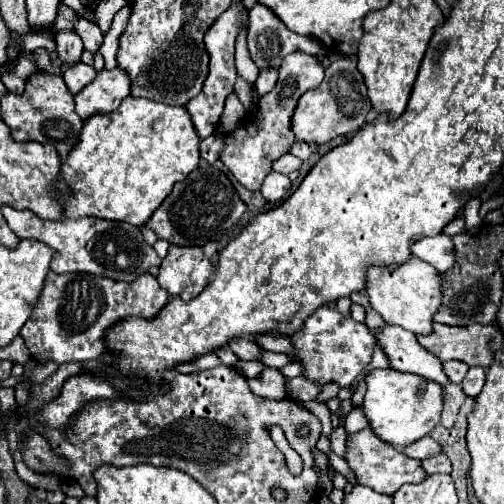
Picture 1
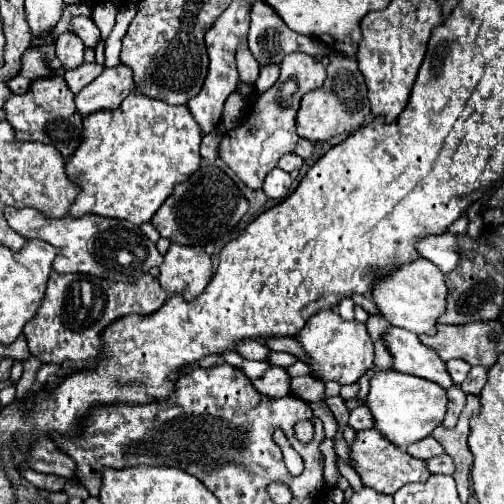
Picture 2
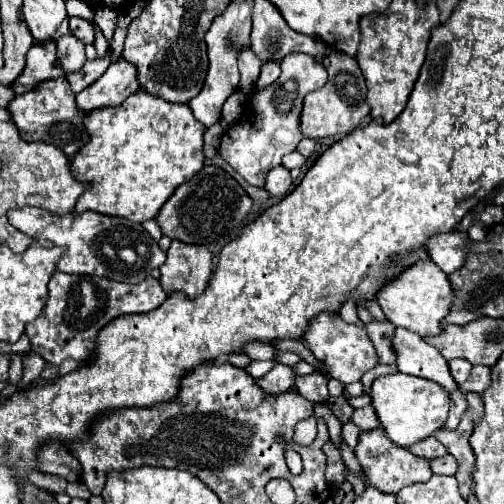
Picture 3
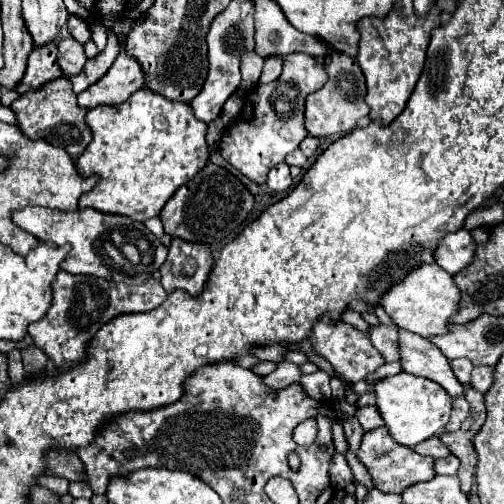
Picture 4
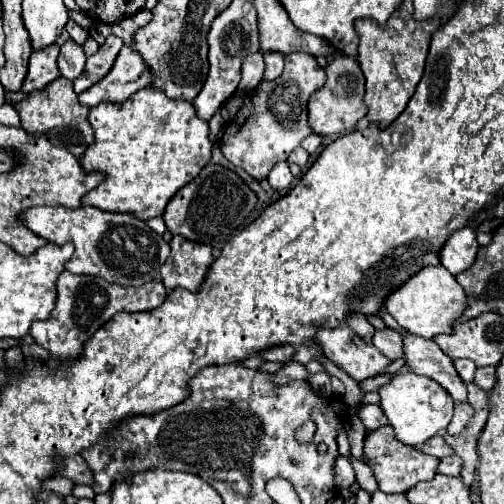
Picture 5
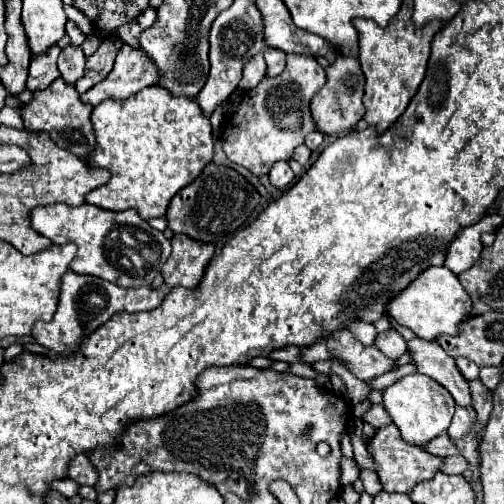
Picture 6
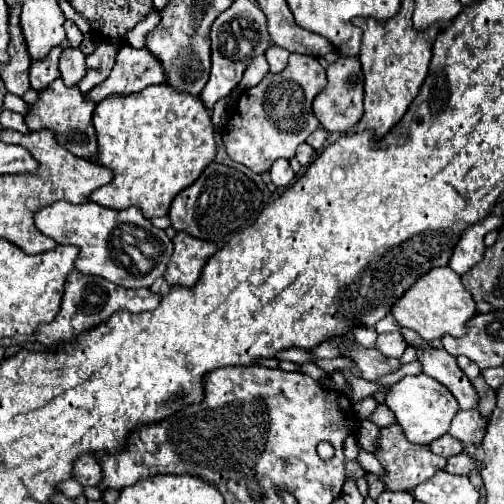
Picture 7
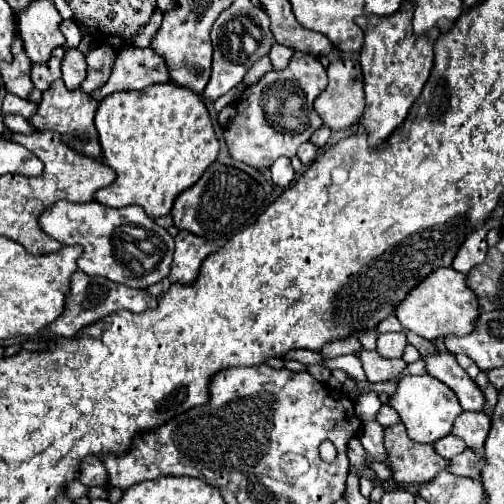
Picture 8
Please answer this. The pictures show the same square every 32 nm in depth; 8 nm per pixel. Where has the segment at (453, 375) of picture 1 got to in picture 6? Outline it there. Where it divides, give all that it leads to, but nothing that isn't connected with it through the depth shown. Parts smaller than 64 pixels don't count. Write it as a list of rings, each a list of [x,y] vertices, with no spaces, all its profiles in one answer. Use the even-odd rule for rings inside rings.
[[[456,358],[456,368],[460,370],[460,374],[462,374],[468,382],[478,376],[478,366],[472,364],[472,360],[468,360],[468,358]]]

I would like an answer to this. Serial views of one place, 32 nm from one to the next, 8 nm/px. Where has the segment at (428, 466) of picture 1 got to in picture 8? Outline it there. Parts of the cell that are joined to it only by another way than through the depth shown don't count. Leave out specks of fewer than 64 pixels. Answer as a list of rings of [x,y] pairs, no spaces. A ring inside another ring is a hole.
[[[466,450],[466,452],[462,452],[460,456],[454,456],[454,458],[450,460],[450,464],[448,464],[446,470],[452,472],[452,474],[458,474],[458,476],[468,476],[468,478],[472,478],[472,476],[480,476],[482,466],[484,466],[484,460],[480,460],[480,458],[476,456],[476,452]]]

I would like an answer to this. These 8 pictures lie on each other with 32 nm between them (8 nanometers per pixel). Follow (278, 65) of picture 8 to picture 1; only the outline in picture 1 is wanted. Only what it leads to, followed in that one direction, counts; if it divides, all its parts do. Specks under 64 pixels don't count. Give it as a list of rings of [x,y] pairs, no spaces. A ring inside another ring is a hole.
[[[270,68],[270,70],[266,70],[266,72],[260,72],[260,76],[258,76],[256,84],[254,84],[258,96],[268,94],[268,92],[274,88],[276,80],[278,80],[278,70],[272,70],[272,68]]]

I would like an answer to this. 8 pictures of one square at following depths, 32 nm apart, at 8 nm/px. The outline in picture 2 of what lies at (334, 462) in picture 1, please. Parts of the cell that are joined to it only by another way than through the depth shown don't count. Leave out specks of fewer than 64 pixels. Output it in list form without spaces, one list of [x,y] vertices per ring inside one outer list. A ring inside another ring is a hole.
[[[337,459],[337,466],[341,475],[348,480],[354,491],[358,491],[360,488],[364,487],[358,474],[351,467],[349,467],[348,464],[341,459]]]

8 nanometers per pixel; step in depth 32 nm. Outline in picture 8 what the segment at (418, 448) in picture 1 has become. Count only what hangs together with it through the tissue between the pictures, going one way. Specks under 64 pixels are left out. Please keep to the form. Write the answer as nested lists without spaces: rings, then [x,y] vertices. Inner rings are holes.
[[[448,434],[448,436],[440,438],[440,440],[436,440],[432,446],[434,446],[434,450],[436,450],[440,456],[444,456],[444,458],[452,458],[452,456],[462,454],[462,452],[466,450],[464,440],[456,438],[456,436],[452,436],[452,434]]]

